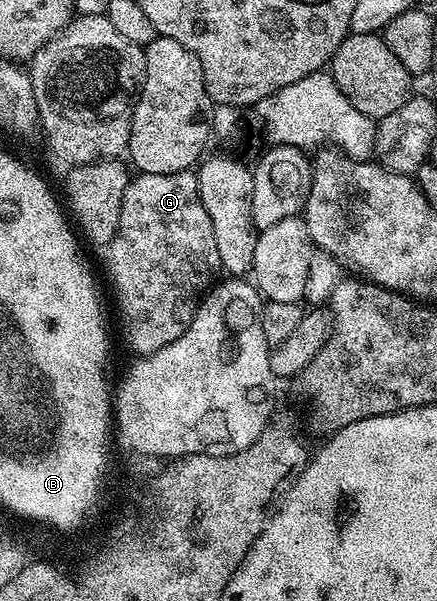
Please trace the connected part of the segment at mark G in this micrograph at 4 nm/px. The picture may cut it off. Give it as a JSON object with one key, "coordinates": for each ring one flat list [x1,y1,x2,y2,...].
{"coordinates":[[192,170,134,174,123,193,117,236,107,251,109,279,121,306,130,349,144,357,183,337,199,300,214,286,221,271,215,229,203,209,196,174]]}

